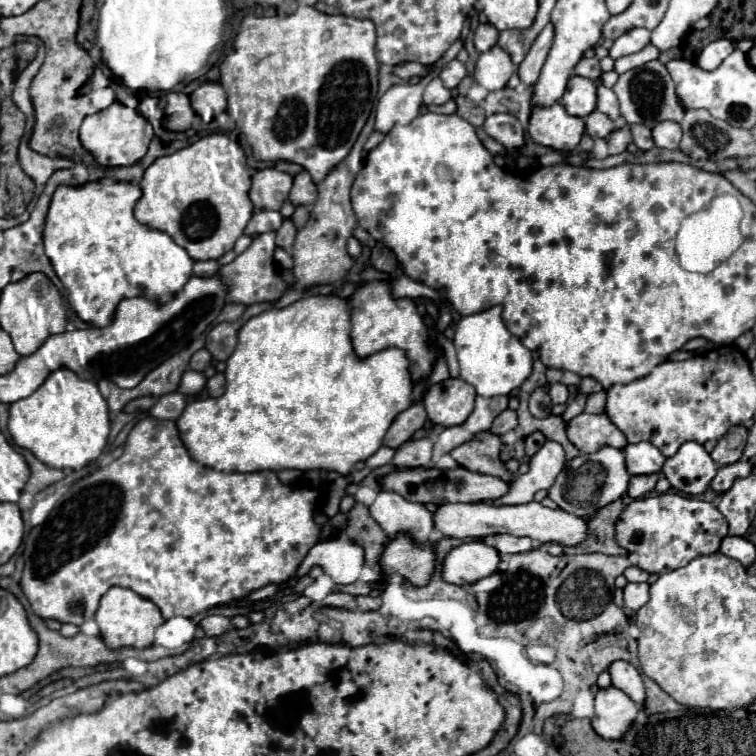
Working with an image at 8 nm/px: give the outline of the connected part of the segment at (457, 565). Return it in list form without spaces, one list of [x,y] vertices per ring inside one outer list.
[[[482,540],[464,542],[452,548],[442,560],[442,580],[450,584],[470,584],[498,570],[498,552]]]

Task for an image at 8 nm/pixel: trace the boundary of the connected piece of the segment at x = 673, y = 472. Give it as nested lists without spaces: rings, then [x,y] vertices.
[[[684,442],[680,450],[674,456],[666,458],[662,466],[662,474],[670,480],[672,488],[690,496],[702,494],[716,472],[718,466],[698,442]]]

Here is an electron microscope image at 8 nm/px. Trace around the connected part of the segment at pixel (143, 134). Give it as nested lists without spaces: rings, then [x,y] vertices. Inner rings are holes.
[[[114,102],[106,110],[100,110],[92,116],[86,116],[80,126],[80,142],[82,146],[96,158],[102,166],[132,166],[136,164],[148,150],[152,140],[152,126],[150,122],[136,110]]]

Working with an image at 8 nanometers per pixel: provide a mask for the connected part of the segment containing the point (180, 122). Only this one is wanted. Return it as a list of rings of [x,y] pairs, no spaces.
[[[166,94],[168,106],[164,116],[164,126],[172,132],[184,132],[190,128],[194,120],[194,110],[190,108],[190,100],[186,94]]]

